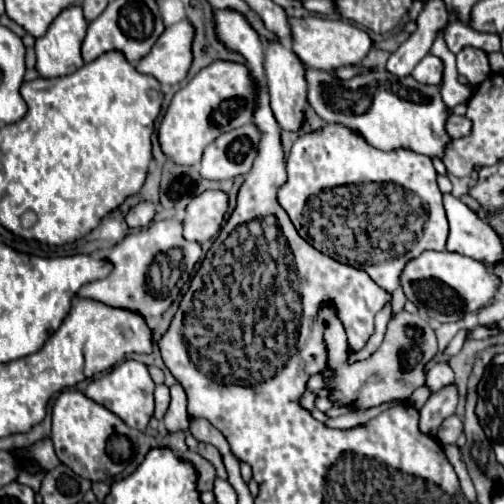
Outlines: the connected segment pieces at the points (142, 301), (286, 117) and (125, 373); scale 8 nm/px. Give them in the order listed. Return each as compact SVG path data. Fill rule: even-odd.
M163 220L163 222L151 224L149 228L139 230L135 234L127 234L121 242L115 244L115 248L109 254L105 254L105 262L111 264L111 272L103 280L85 284L77 292L77 296L83 296L83 298L89 298L89 300L107 304L111 308L123 308L123 310L137 312L145 320L159 318L167 310L167 300L155 298L149 292L149 288L147 288L147 270L149 270L149 266L151 266L151 262L153 262L153 258L157 254L167 252L167 250L173 250L173 248L179 248L181 254L183 254L183 264L185 264L185 270L183 272L185 274L191 274L193 268L195 268L195 264L197 264L197 260L201 258L201 246L199 244L193 244L193 242L187 242L181 236L181 224L179 222Z
M279 40L265 42L265 78L271 94L271 110L283 130L299 130L303 124L305 104L305 68L291 46L283 46Z
M125 360L117 366L113 366L107 374L95 378L89 382L85 396L95 400L97 404L109 408L113 414L117 414L129 428L145 430L151 416L153 416L153 390L155 384L147 372L147 366L137 360Z

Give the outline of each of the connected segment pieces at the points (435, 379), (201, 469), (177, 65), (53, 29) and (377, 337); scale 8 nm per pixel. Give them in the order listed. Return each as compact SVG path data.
M437 362L437 364L427 372L427 382L425 382L425 386L427 386L431 392L439 392L439 390L443 390L445 386L451 386L453 382L455 382L455 376L453 376L453 370L449 368L449 364Z
M189 450L187 454L183 454L183 458L189 460L189 462L193 462L195 468L197 468L197 474L199 474L197 488L199 488L199 492L213 490L213 482L215 482L215 478L217 478L213 464L211 464L209 460L205 460L203 456L199 456L197 452L193 452L193 450Z
M181 20L165 28L151 52L135 68L141 74L157 78L159 84L179 84L191 66L191 40L193 26L189 20Z
M69 6L65 8L49 26L47 34L35 40L35 56L37 56L37 72L41 78L57 78L57 76L67 76L79 70L85 62L81 58L81 44L85 38L87 22L83 18L83 12L79 6Z
M387 302L387 304L377 312L377 316L375 316L375 332L373 332L373 336L369 338L367 346L365 346L357 356L353 356L353 358L363 360L365 356L371 356L371 354L377 350L377 344L381 344L381 340L383 340L383 334L385 334L385 328L387 328L389 318L391 318L391 302Z

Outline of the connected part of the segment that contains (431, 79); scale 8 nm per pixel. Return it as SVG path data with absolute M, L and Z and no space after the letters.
M427 54L413 70L411 74L419 84L425 84L425 86L437 86L441 84L441 78L443 78L443 62L437 58L437 56L431 56Z

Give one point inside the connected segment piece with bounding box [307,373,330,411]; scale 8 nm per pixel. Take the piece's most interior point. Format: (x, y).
(316, 384)

